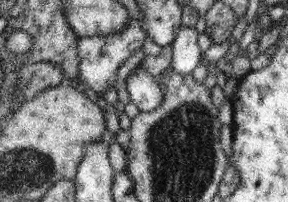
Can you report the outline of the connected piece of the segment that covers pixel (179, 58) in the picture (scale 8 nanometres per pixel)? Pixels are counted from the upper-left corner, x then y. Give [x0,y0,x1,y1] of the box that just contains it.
[171,25,203,76]

